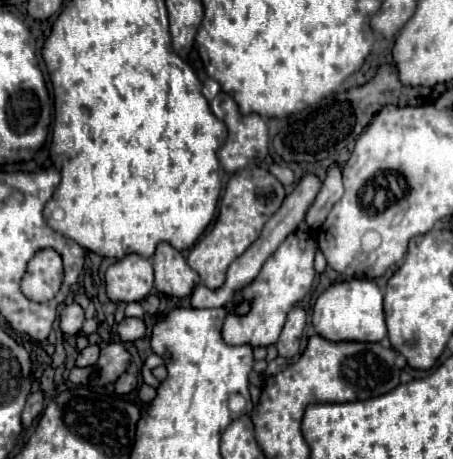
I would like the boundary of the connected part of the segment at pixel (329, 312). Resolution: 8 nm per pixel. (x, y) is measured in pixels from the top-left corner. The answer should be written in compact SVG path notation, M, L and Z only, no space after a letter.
M360 278L330 286L316 298L312 324L316 334L328 342L380 342L386 336L382 292L374 282Z

